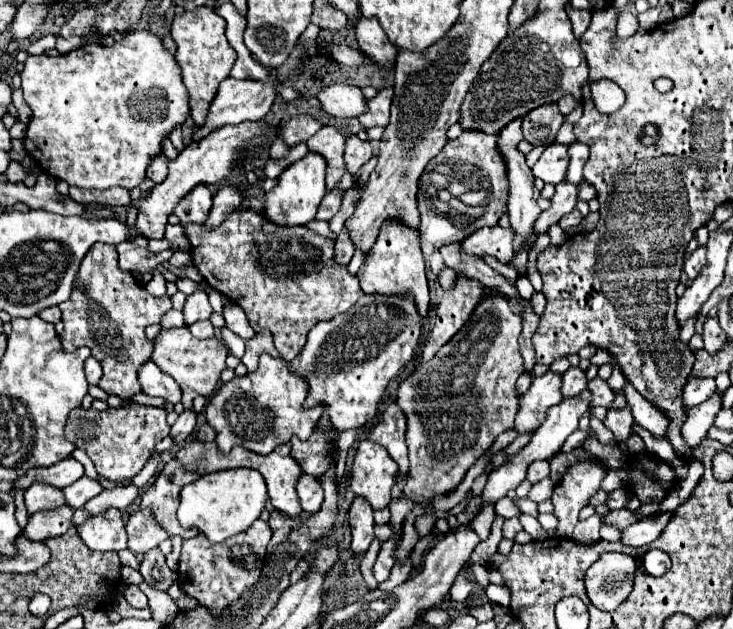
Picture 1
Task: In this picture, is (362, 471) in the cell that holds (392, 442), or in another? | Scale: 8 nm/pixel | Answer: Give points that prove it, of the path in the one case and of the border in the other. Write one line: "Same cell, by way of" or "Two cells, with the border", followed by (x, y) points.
Two cells, with the border (368, 439), (385, 448), (389, 456), (398, 464), (398, 474), (395, 478), (396, 483)

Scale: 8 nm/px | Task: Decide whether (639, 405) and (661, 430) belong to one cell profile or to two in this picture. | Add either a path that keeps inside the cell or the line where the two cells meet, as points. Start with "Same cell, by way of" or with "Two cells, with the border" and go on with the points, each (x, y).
Same cell, by way of (650, 422)

